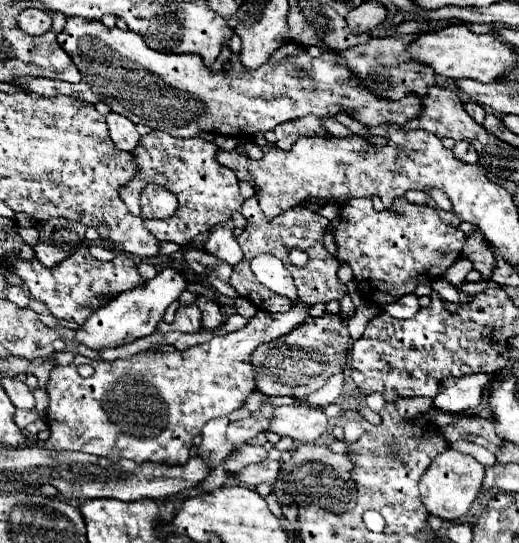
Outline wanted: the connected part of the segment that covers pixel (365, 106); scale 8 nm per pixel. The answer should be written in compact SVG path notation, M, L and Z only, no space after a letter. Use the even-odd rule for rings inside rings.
M67 18L65 28L57 36L59 46L73 58L75 66L81 72L79 84L67 84L67 82L55 82L47 78L21 78L17 86L29 92L37 92L41 96L73 96L77 100L85 100L89 104L105 102L113 112L127 116L135 124L147 124L149 128L163 130L171 136L181 138L193 138L199 132L209 134L221 134L229 138L237 138L241 132L243 136L253 134L265 134L267 130L273 130L277 124L297 120L307 114L315 114L317 118L325 116L337 116L339 112L349 114L353 120L365 124L365 126L379 126L379 124L397 124L403 126L405 122L413 120L421 112L421 98L415 94L405 96L399 102L381 100L373 94L369 94L365 88L357 84L357 78L347 70L345 60L341 56L333 56L329 52L321 54L319 58L311 58L305 48L299 44L285 44L281 46L267 64L263 64L257 70L245 70L239 64L237 54L231 56L233 70L231 72L219 72L213 74L199 56L195 54L163 54L157 50L149 50L149 46L143 42L143 38L131 30L119 30L119 28L105 28L99 20L81 20L81 18Z

